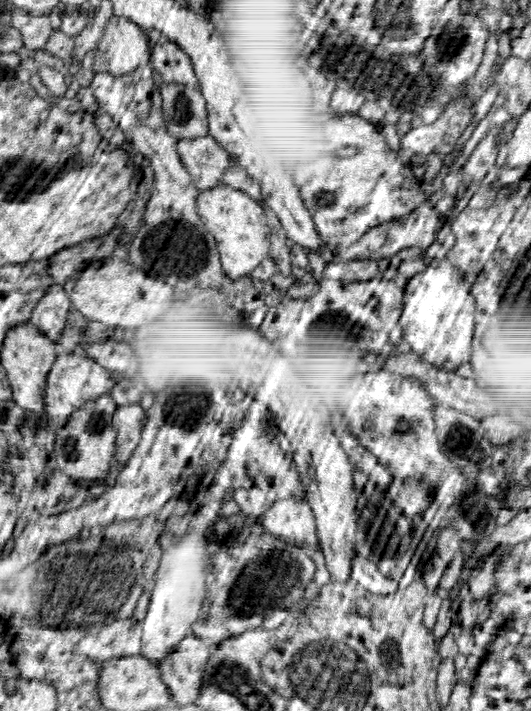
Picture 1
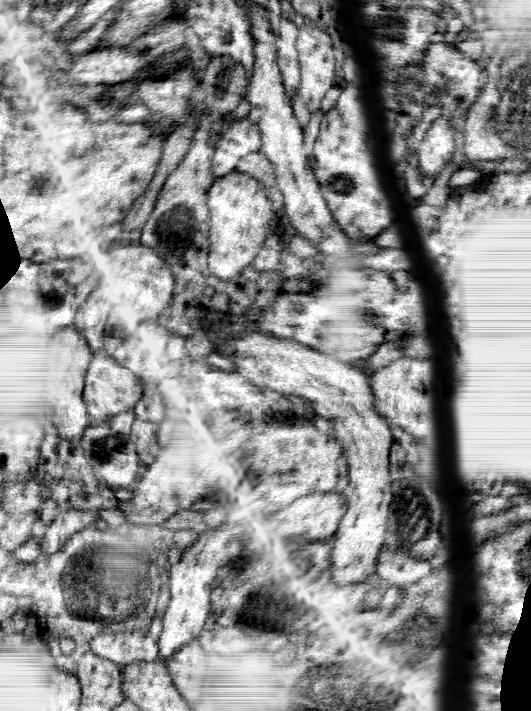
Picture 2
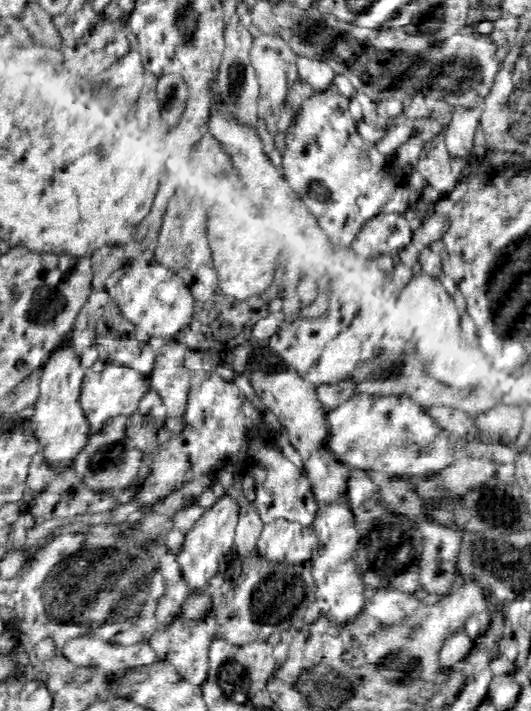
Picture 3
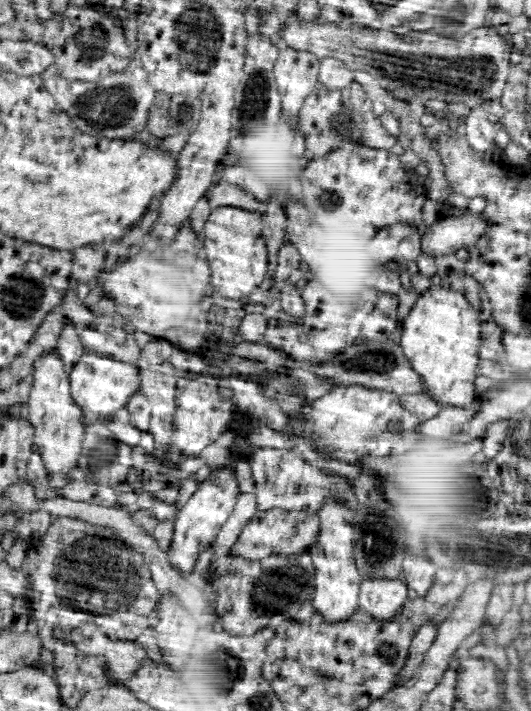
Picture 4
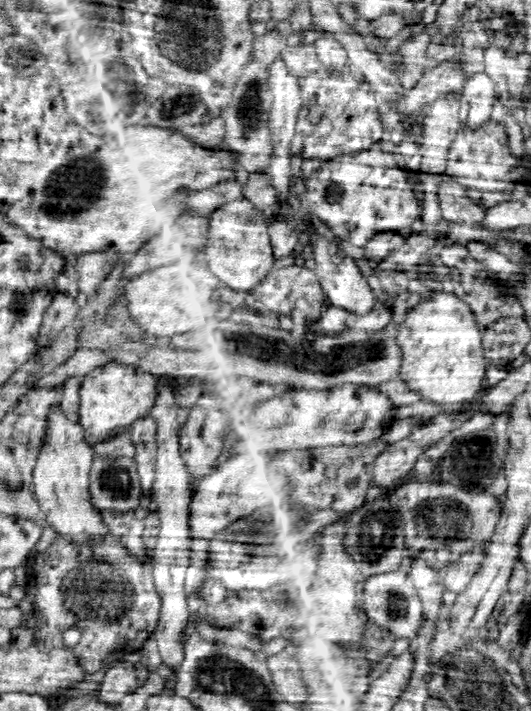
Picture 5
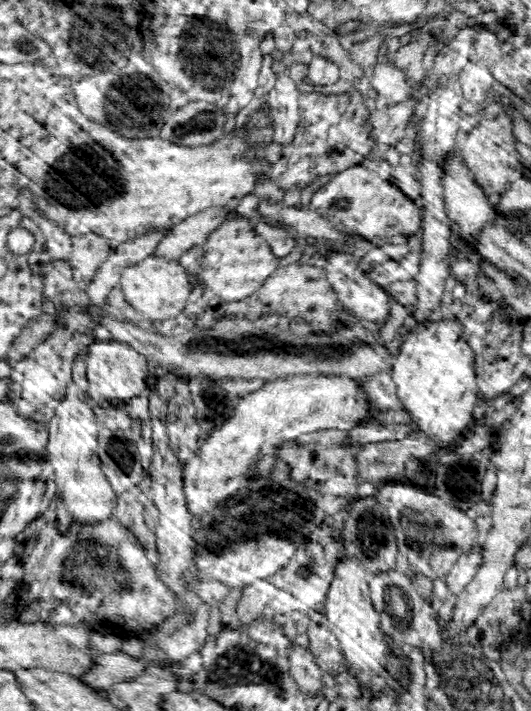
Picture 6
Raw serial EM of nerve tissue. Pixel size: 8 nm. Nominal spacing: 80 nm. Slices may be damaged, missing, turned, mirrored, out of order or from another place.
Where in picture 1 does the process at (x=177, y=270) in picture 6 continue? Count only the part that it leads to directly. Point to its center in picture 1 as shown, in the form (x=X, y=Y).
(x=109, y=291)

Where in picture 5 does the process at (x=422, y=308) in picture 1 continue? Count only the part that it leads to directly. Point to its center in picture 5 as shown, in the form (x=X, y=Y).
(x=442, y=359)

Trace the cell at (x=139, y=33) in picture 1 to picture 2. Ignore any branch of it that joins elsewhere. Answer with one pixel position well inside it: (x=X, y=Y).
(x=146, y=11)

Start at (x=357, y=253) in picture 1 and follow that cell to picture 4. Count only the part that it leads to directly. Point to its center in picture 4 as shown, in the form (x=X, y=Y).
(x=398, y=243)

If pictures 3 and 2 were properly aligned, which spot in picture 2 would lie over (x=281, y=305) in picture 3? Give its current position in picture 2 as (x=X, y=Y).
(x=267, y=287)

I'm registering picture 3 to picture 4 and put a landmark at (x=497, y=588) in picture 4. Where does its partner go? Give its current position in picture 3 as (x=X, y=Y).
(x=524, y=602)

